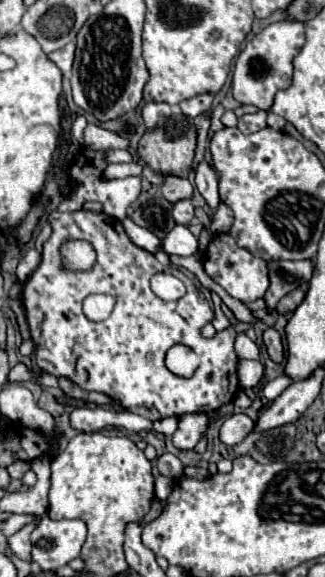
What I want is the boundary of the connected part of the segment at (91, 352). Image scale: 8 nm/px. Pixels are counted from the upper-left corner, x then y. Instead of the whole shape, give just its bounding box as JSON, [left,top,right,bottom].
[20,209,238,421]

